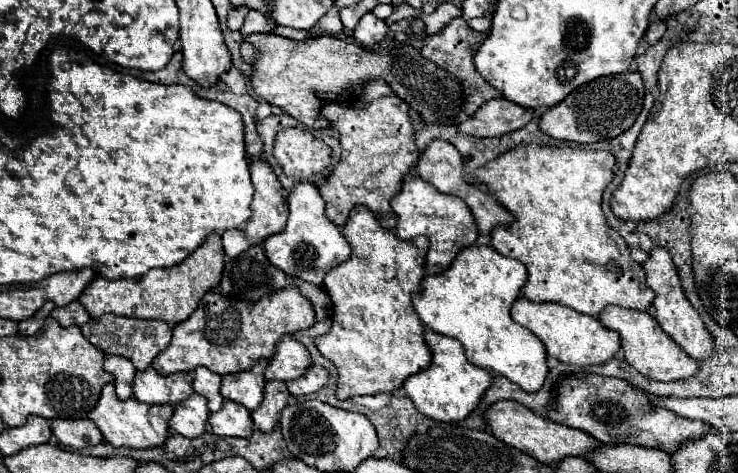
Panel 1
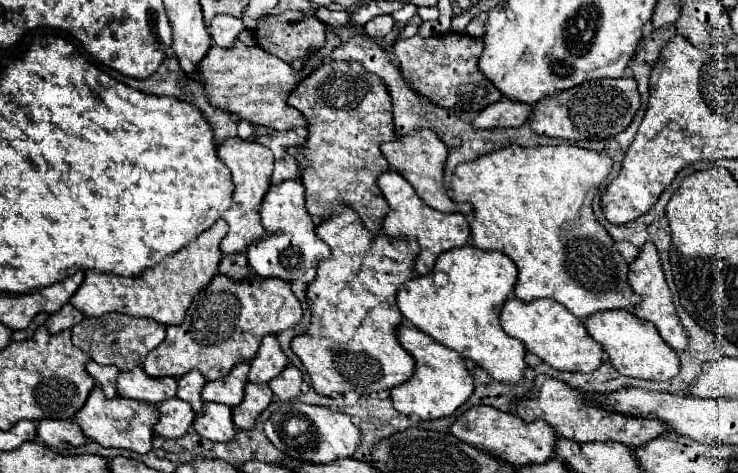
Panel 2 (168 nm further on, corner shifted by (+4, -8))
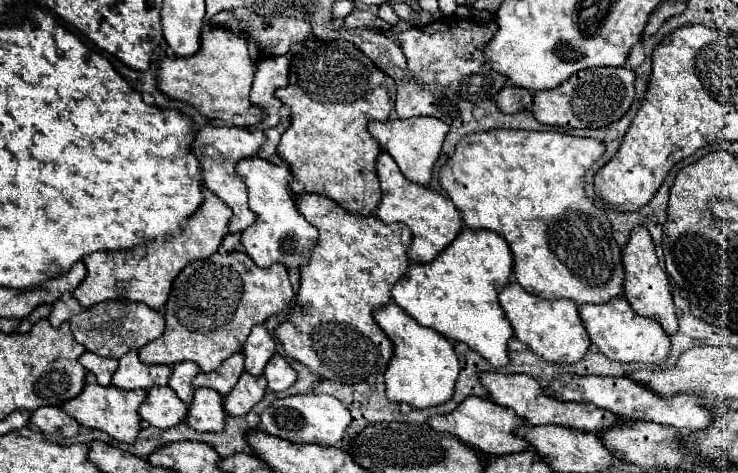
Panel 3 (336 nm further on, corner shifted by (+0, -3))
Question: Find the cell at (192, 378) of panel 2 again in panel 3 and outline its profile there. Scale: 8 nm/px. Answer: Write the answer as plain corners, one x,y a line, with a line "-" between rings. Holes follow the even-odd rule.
184,361
172,367
172,377
170,377
170,387
176,391
176,395
190,405
192,397
194,397
194,387
192,387
192,379
200,373
200,367
192,361

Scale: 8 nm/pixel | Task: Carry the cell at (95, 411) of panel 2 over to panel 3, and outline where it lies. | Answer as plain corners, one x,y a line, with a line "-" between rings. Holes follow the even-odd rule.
88,373
86,375
86,387
82,391
82,395
78,395
76,399
68,401
62,405
62,409
74,417
82,427
90,427
90,429
98,429
108,433
112,439
122,441
122,443
134,443
138,433
142,431
140,427
140,413
138,407
142,405
142,401
146,401
146,391
144,389
134,389
134,391
122,391
118,387
102,387
98,385
98,381
94,381
94,375

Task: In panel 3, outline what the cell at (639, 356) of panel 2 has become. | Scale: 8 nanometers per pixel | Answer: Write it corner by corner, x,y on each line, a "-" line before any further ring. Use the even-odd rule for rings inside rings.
624,297
612,299
608,303
586,303
578,307
582,323
590,335
590,341
598,345
598,349
612,361
620,363
648,363
648,365
664,365
670,355
670,337
658,325
658,321
640,317
632,311
630,303

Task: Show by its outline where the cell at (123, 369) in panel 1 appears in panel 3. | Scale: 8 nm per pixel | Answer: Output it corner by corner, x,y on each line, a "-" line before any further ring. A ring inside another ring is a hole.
86,351
78,361
84,365
84,369
92,371
96,375
98,383
104,385
104,387
108,387
112,383
112,375
118,369
118,361
116,359
100,357
100,355
94,355
90,351

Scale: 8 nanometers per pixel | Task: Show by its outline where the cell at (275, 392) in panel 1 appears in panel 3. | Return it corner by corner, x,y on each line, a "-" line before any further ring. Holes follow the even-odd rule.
242,373
236,387
230,391
230,395
224,397
224,409
230,415
246,415
264,397
264,393
266,393
264,375
254,377
250,373

